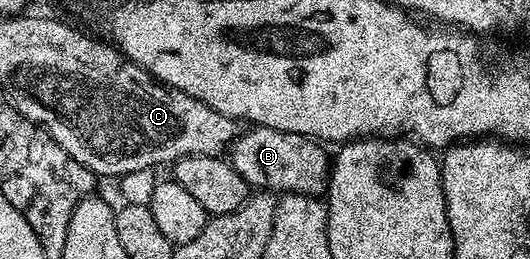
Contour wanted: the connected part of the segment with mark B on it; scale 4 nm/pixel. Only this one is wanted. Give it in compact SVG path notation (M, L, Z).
M254 126L239 133L228 147L228 161L251 187L273 188L287 194L325 195L330 180L332 158L323 143L305 138L302 134L289 134L272 128Z

